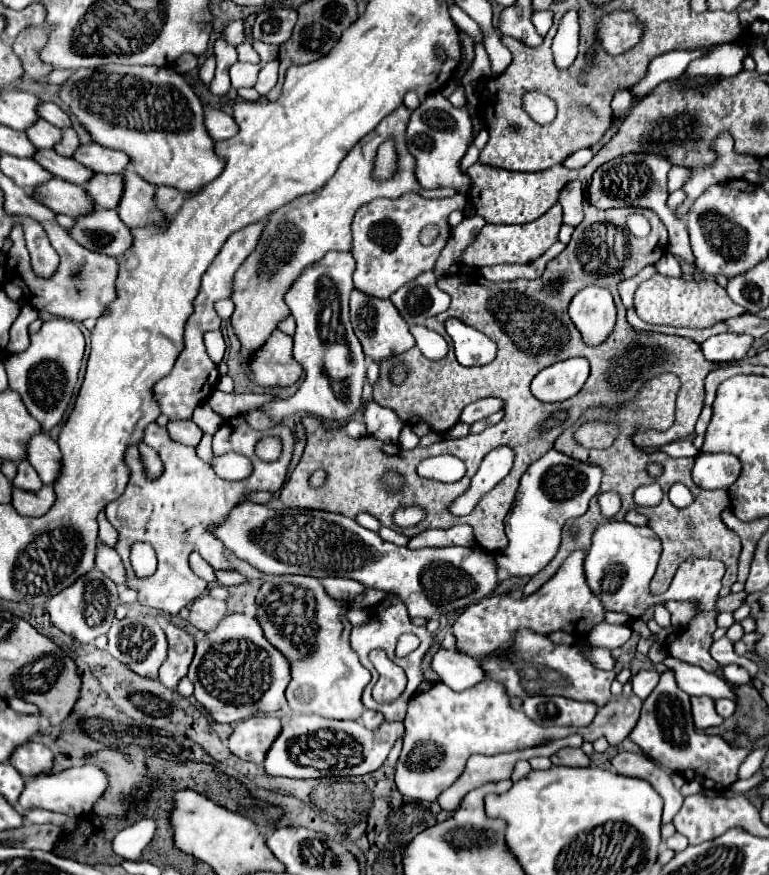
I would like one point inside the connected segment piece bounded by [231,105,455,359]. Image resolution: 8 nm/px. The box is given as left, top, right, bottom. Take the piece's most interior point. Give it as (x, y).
(298, 234)

